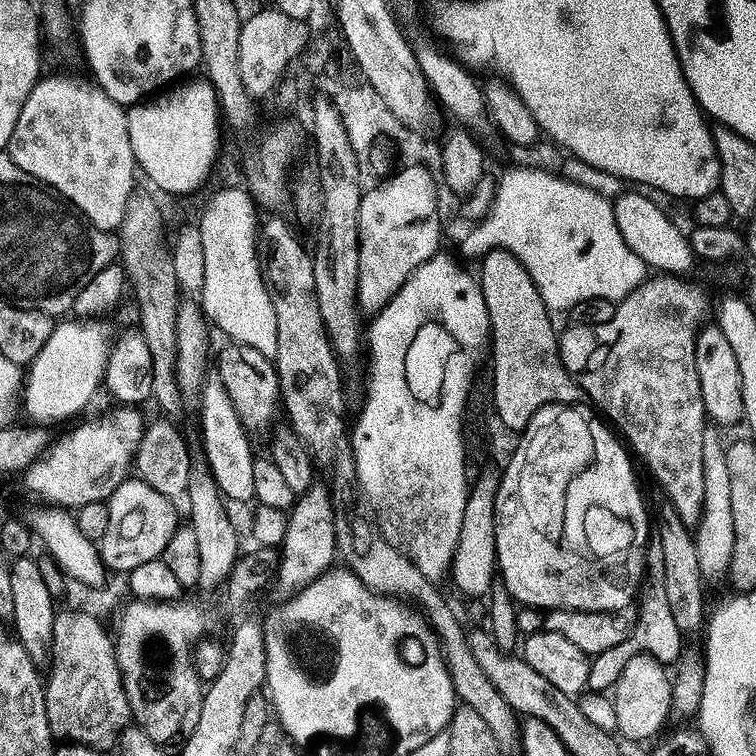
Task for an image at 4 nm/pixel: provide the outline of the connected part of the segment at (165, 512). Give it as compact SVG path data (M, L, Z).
M127 478L108 496L106 503L106 534L102 534L98 547L109 573L126 574L134 570L134 566L142 566L142 562L163 557L166 542L178 526L176 508L172 505L175 503L169 497L158 494L145 480Z

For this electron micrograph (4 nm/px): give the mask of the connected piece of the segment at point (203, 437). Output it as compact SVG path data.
M205 382L202 384L198 397L200 404L200 440L204 443L204 456L208 459L206 468L212 473L213 480L217 484L220 495L232 500L249 500L254 497L254 453L246 437L246 429L243 427L230 396L219 382Z

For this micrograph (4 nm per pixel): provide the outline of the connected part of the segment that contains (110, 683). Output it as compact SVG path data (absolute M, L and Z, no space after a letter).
M60 610L57 611L54 618L54 624L52 626L52 651L50 653L50 663L47 665L48 676L46 672L46 679L43 681L44 685L44 701L46 702L46 722L50 722L50 730L53 737L57 741L68 741L73 744L85 744L87 748L98 748L101 750L107 750L107 748L115 749L117 747L120 733L130 724L130 713L128 710L128 699L124 693L124 687L122 686L122 678L120 677L120 671L116 665L116 652L114 649L113 639L100 629L102 624L101 617L91 616L88 613L82 613L77 611Z

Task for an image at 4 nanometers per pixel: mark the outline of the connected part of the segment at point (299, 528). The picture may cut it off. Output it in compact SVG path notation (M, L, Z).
M313 483L306 493L297 497L287 515L285 534L279 549L280 563L275 571L276 584L283 595L289 596L303 589L322 573L329 571L335 561L336 540L334 508L327 485Z

